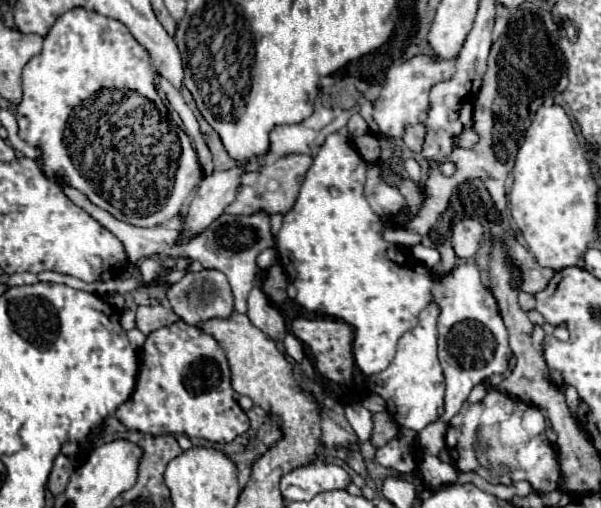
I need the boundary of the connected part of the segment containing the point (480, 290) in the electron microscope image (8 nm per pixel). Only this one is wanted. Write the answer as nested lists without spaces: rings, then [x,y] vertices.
[[[460,264],[454,272],[434,282],[432,288],[434,300],[440,306],[438,316],[438,358],[444,368],[446,378],[446,396],[444,396],[444,414],[436,422],[428,424],[420,432],[420,446],[424,454],[438,454],[446,448],[444,436],[450,418],[462,408],[472,388],[494,374],[502,374],[508,368],[512,350],[508,346],[508,332],[498,312],[498,302],[492,292],[486,290],[480,282],[480,272],[472,264]]]

